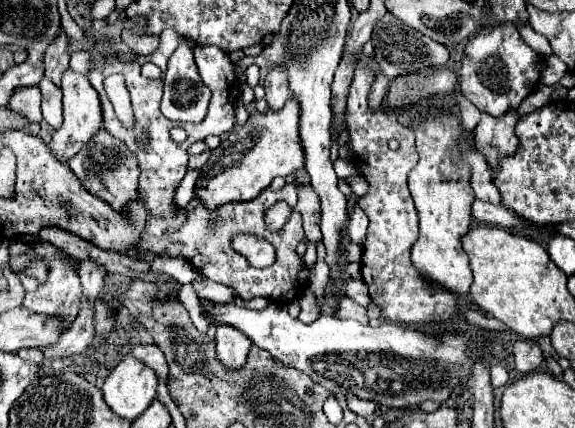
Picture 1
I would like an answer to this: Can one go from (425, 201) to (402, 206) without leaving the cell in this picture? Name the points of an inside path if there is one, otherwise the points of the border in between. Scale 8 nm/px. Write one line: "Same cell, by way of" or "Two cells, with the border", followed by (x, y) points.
Two cells, with the border (416, 148), (419, 161), (414, 169), (410, 171), (408, 177), (408, 187), (419, 217), (419, 237), (411, 250), (412, 260)

